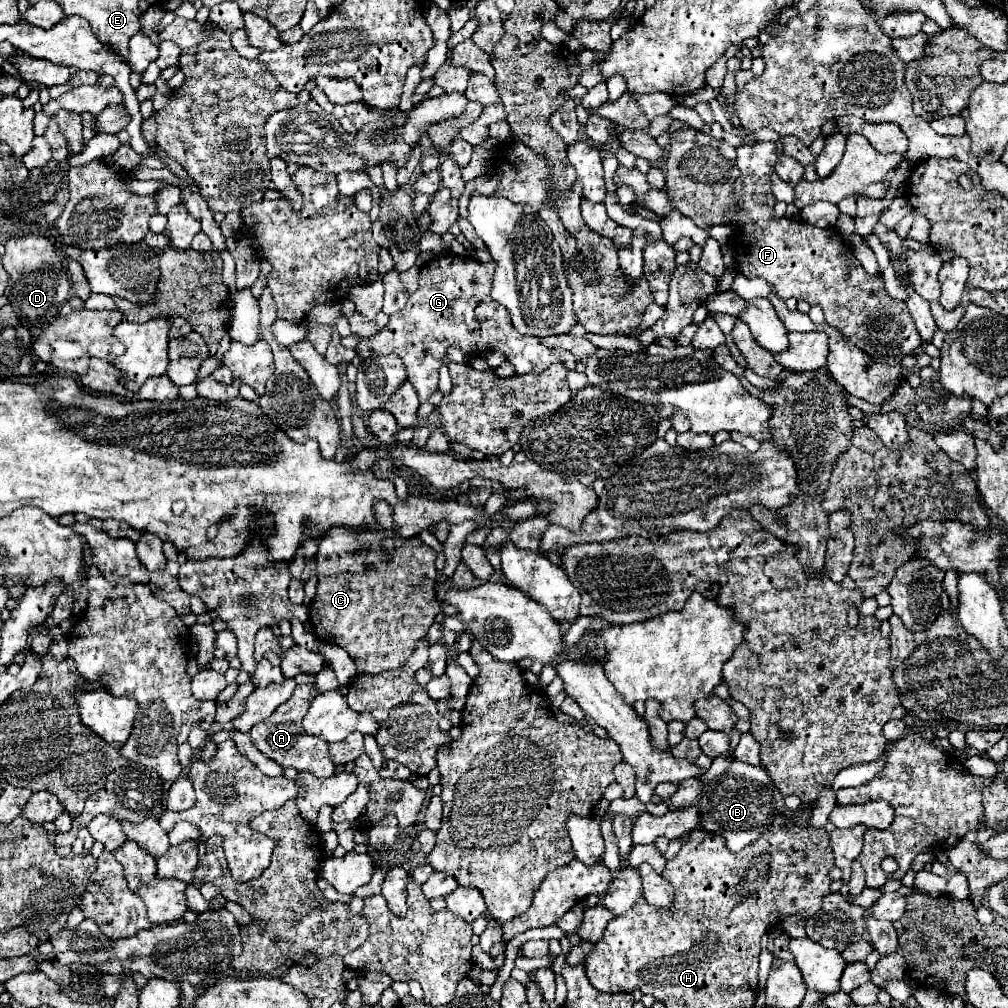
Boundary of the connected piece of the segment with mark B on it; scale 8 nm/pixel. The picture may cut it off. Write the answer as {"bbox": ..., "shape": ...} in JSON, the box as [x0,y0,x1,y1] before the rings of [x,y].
{"bbox":[698,760,786,852],"shape":[[[734,760],[716,780],[704,786],[698,808],[702,814],[702,830],[722,834],[732,852],[738,852],[754,842],[768,828],[768,824],[774,822],[774,814],[784,814],[786,810],[784,796],[776,790],[766,770],[738,760]]]}

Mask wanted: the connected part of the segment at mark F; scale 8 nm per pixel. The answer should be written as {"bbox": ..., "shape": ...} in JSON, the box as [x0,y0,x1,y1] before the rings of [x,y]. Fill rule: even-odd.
{"bbox":[734,142,922,366],"shape":[[[756,142],[738,148],[736,164],[740,178],[734,188],[740,208],[734,226],[738,272],[746,278],[766,280],[780,300],[796,298],[810,306],[820,306],[826,324],[838,328],[846,340],[856,348],[862,348],[872,360],[888,366],[900,364],[904,356],[912,354],[922,344],[906,304],[890,298],[882,276],[868,274],[836,230],[818,228],[804,220],[774,216],[776,199],[770,185],[770,176],[774,174],[778,160],[774,150],[776,146],[772,142]]]}

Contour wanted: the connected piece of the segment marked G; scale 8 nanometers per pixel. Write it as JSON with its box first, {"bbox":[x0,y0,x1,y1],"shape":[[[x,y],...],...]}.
{"bbox":[358,254,576,402],"shape":[[[440,254],[426,262],[420,270],[420,286],[404,310],[390,316],[390,324],[372,338],[362,338],[358,354],[362,358],[396,354],[406,366],[407,380],[418,392],[420,402],[426,402],[430,394],[438,390],[438,372],[442,358],[450,346],[458,346],[468,356],[486,356],[492,350],[500,350],[516,368],[516,374],[542,374],[550,364],[566,364],[568,370],[576,368],[574,354],[562,348],[546,348],[540,338],[522,336],[510,324],[506,308],[492,300],[492,276],[494,262],[480,264],[470,256]]]}

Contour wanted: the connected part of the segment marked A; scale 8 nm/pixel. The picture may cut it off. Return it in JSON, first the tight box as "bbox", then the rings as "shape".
{"bbox":[250,684,336,778],"shape":[[[310,684],[296,686],[292,698],[286,704],[278,706],[276,712],[270,716],[270,720],[264,720],[262,724],[256,724],[250,730],[250,738],[262,754],[266,754],[270,760],[278,762],[280,766],[292,766],[296,770],[312,772],[318,778],[328,778],[328,776],[334,776],[334,772],[336,772],[336,764],[330,760],[328,742],[318,736],[306,734],[302,728],[302,718],[306,716],[308,708],[310,708],[312,692],[314,692],[314,686],[310,686]]]}

